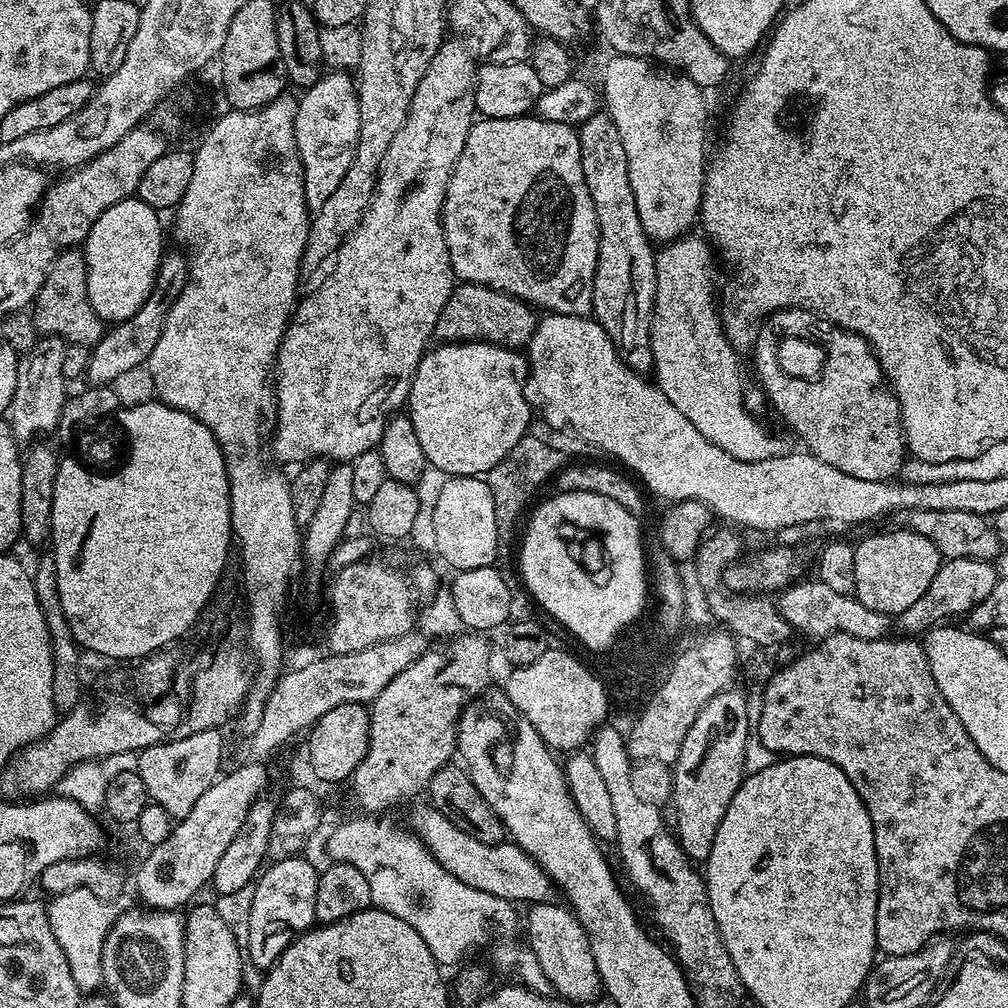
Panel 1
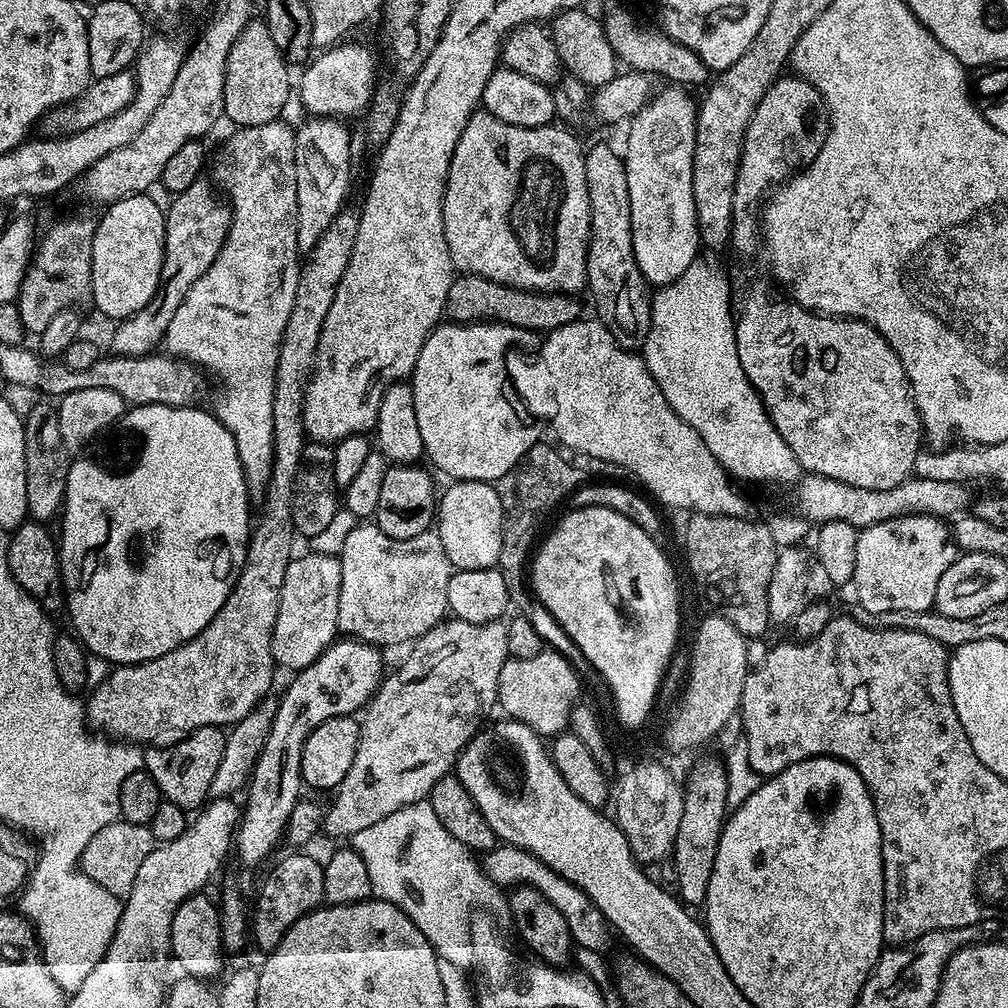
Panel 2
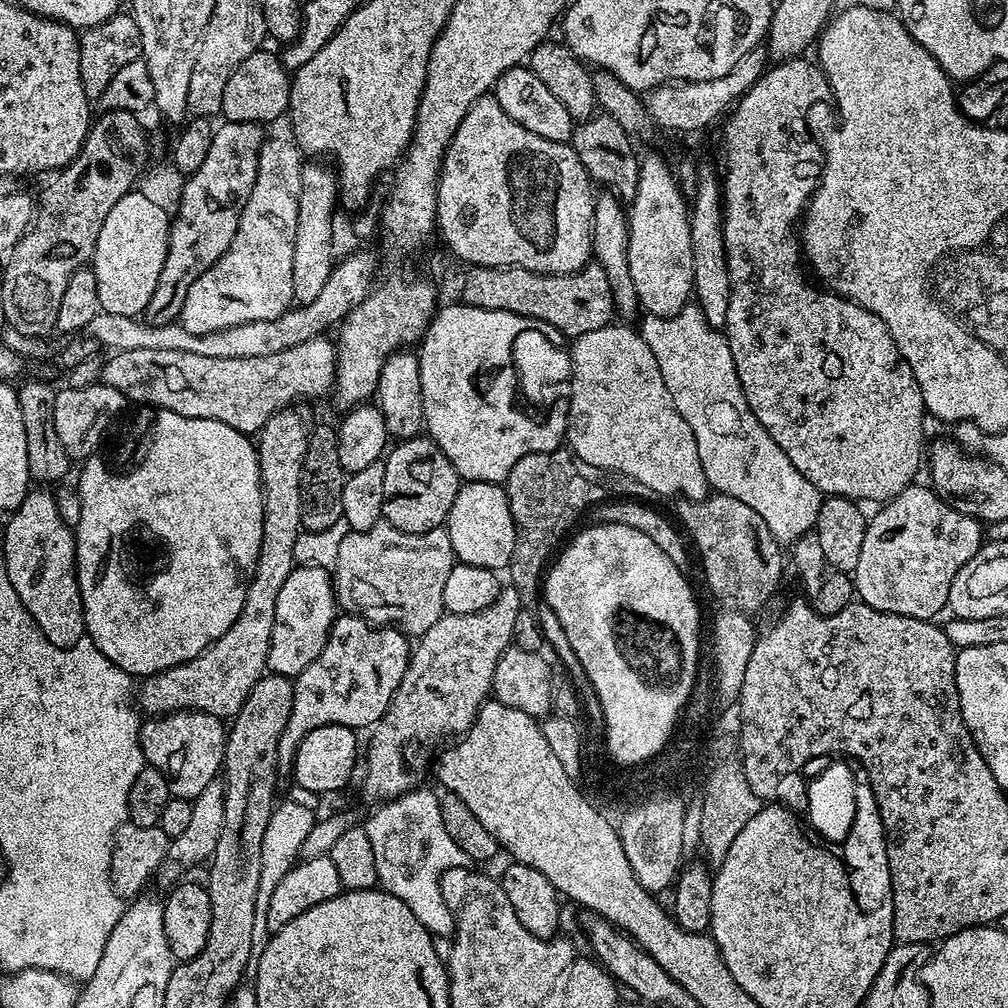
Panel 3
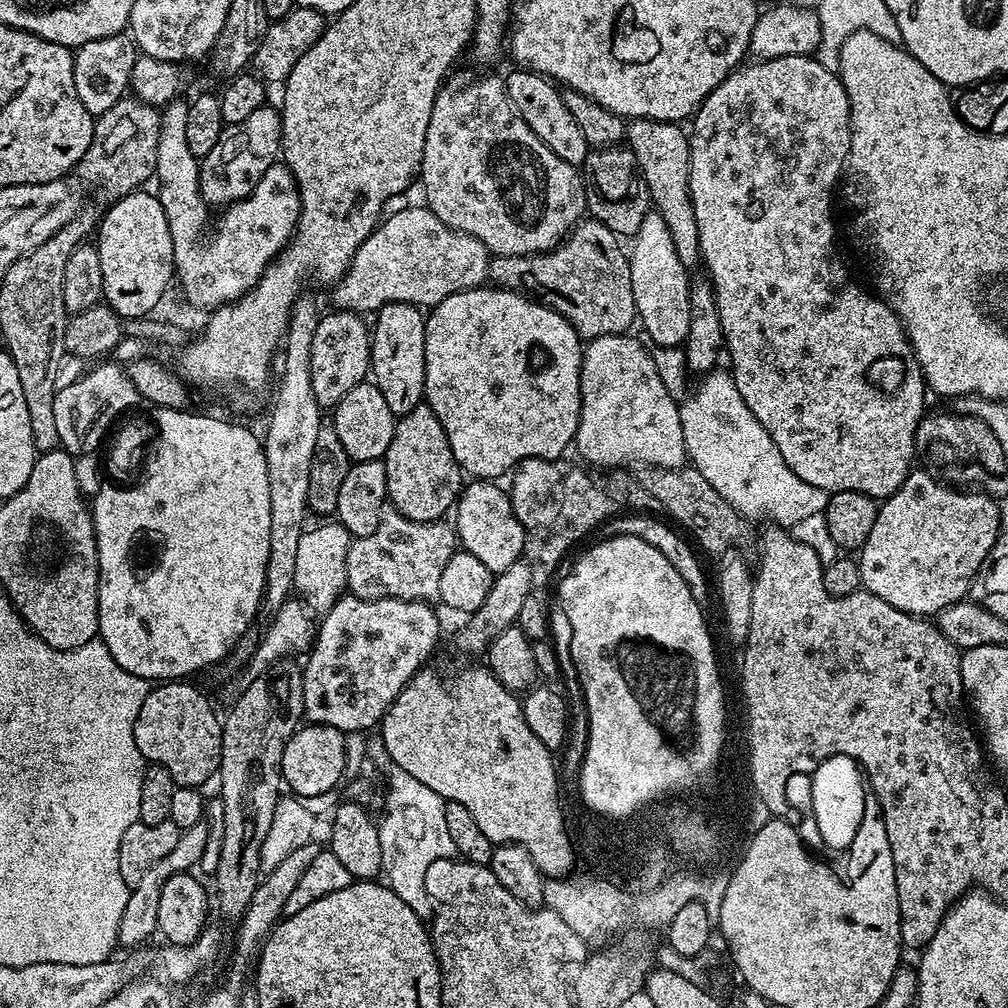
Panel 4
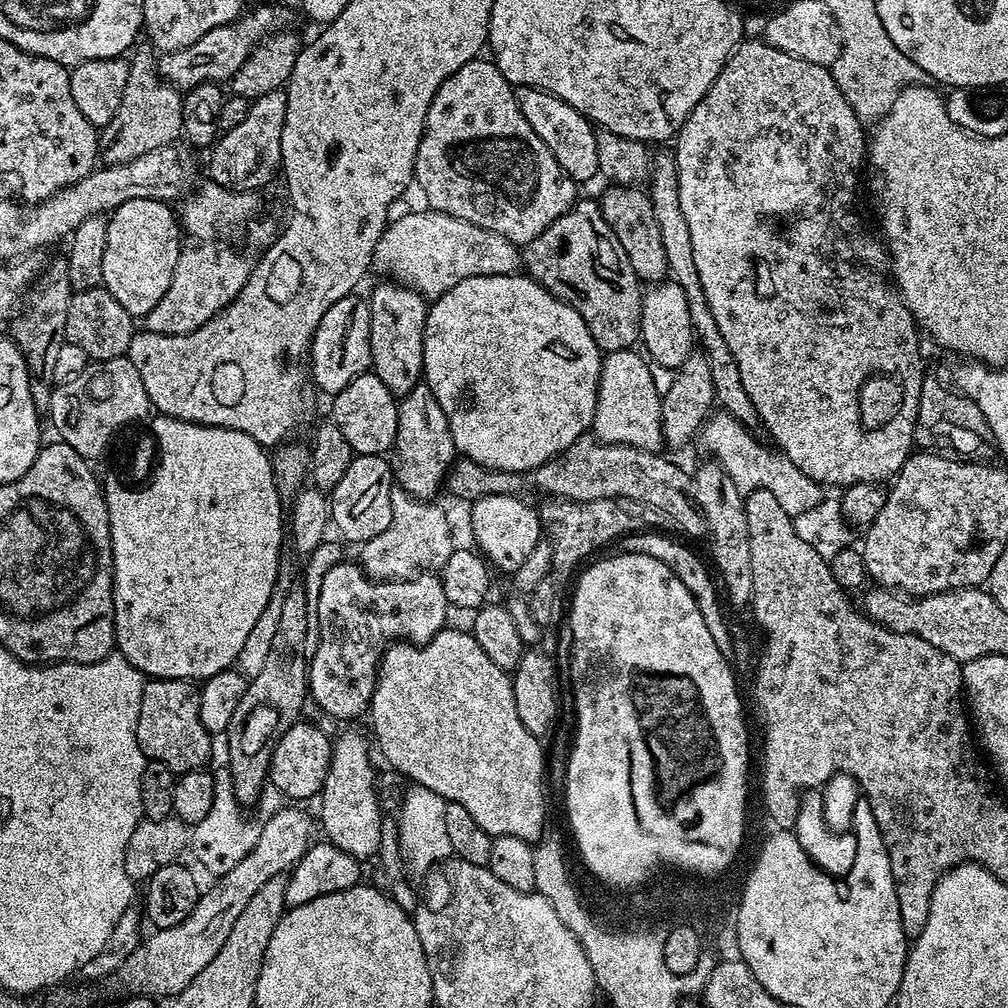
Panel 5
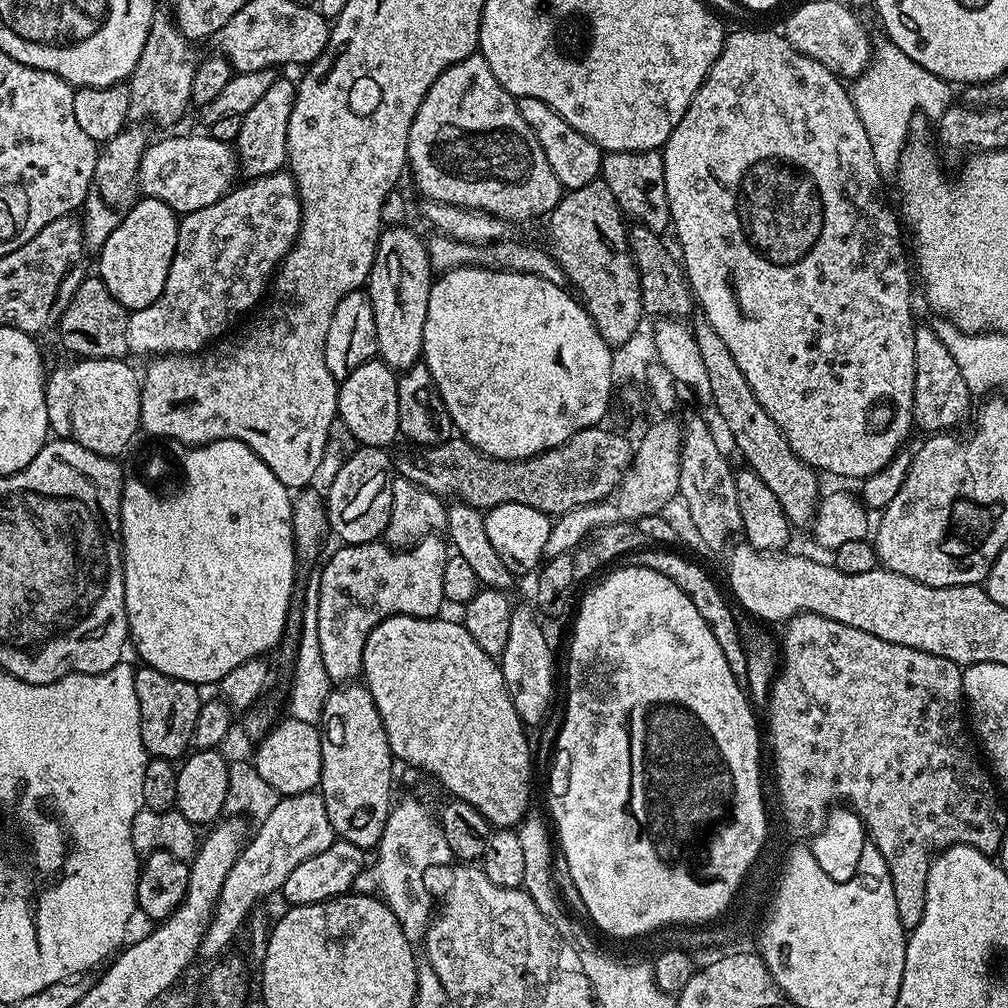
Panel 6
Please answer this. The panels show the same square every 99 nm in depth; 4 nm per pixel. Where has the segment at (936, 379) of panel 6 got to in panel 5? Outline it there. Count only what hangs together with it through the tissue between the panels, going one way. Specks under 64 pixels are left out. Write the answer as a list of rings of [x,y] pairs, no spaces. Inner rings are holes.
[[[932,378],[925,379],[922,394],[918,398],[915,443],[920,446],[940,446],[936,444],[949,440],[960,451],[957,453],[969,461],[991,461],[992,452],[994,456],[993,445],[989,443],[992,431],[988,428],[986,418],[982,418],[982,410],[978,410],[978,406],[974,406],[974,402],[970,402],[970,398],[963,396],[959,390],[949,388]]]

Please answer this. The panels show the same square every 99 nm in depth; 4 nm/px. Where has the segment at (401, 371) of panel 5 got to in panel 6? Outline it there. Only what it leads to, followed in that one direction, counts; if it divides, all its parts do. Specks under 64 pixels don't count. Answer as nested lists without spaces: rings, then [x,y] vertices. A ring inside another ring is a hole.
[[[388,226],[381,231],[366,285],[374,310],[376,351],[379,359],[389,364],[393,370],[409,368],[421,359],[426,330],[426,306],[430,302],[434,279],[427,243],[423,239],[420,241],[418,233],[404,227]]]

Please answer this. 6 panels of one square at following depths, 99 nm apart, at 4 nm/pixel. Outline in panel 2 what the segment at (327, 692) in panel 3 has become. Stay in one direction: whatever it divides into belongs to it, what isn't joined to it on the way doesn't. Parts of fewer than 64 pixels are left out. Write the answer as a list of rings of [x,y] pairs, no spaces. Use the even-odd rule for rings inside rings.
[[[340,638],[337,644],[329,643],[323,654],[310,666],[299,669],[293,675],[296,677],[289,682],[284,697],[279,697],[274,722],[270,726],[270,734],[258,754],[256,765],[252,768],[251,777],[246,785],[248,802],[242,806],[242,815],[234,837],[234,856],[237,856],[246,867],[252,868],[255,864],[262,863],[271,854],[276,843],[285,839],[287,824],[290,822],[294,806],[302,799],[300,759],[306,738],[310,738],[313,730],[322,726],[322,722],[326,722],[330,718],[359,713],[380,689],[380,681],[386,675],[386,667],[384,668],[384,660],[380,657],[380,652],[381,649],[377,645],[367,644],[364,640]]]

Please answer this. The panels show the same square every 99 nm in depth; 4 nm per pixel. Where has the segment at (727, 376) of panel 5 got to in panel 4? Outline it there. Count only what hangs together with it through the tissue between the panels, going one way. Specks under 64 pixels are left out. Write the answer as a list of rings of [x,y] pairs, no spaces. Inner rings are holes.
[[[630,120],[626,124],[626,144],[631,148],[636,167],[648,187],[648,199],[651,207],[666,222],[666,230],[670,230],[670,238],[674,238],[674,250],[678,250],[678,258],[682,258],[682,266],[689,270],[701,267],[700,243],[698,242],[698,218],[694,216],[694,202],[690,198],[690,146],[689,133],[684,132],[679,123],[667,120]]]

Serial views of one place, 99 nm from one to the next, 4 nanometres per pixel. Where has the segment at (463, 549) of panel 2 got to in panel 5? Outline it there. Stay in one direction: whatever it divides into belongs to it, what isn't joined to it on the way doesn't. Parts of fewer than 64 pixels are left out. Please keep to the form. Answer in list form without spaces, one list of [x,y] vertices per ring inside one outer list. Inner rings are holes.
[[[490,494],[471,501],[470,504],[472,536],[477,544],[475,547],[493,569],[498,568],[505,574],[516,572],[518,566],[522,566],[522,561],[529,556],[530,550],[542,543],[541,513],[537,509],[535,512],[532,508],[524,508],[518,497],[516,494]]]

